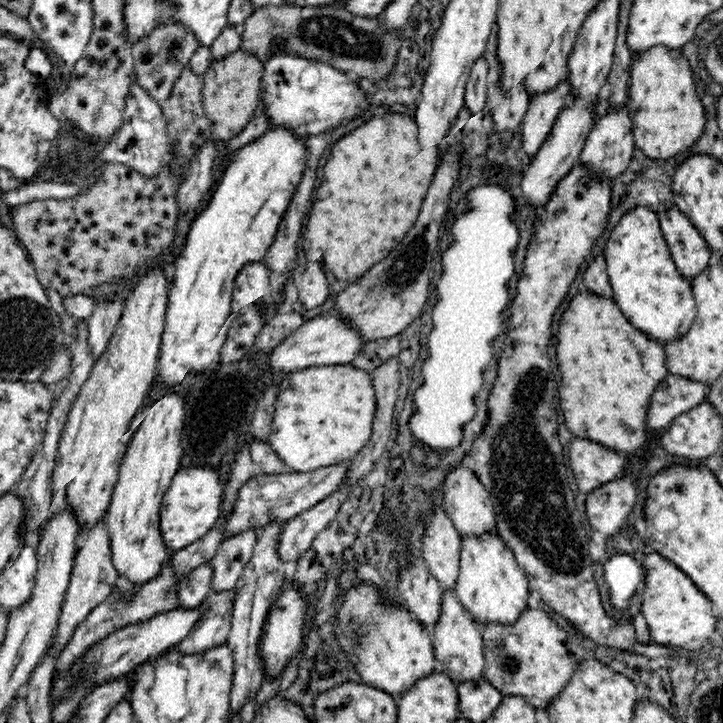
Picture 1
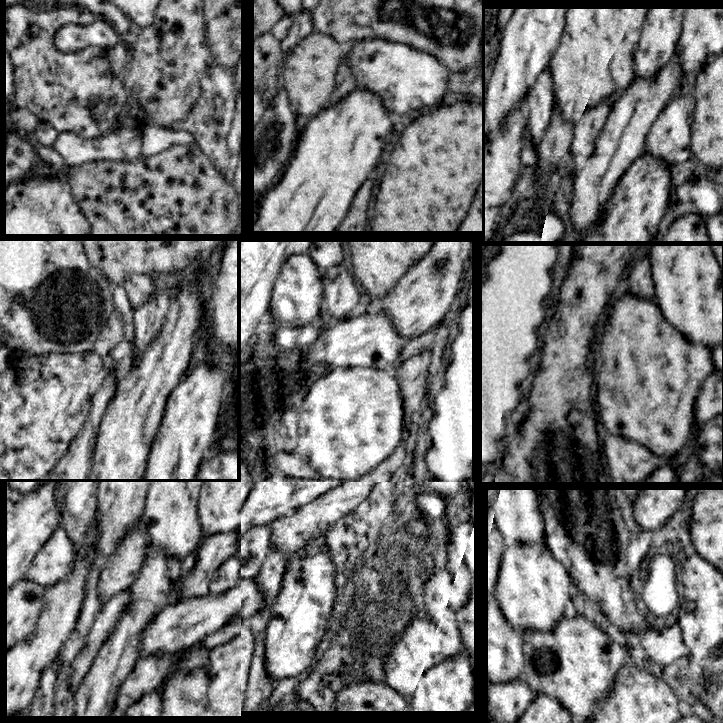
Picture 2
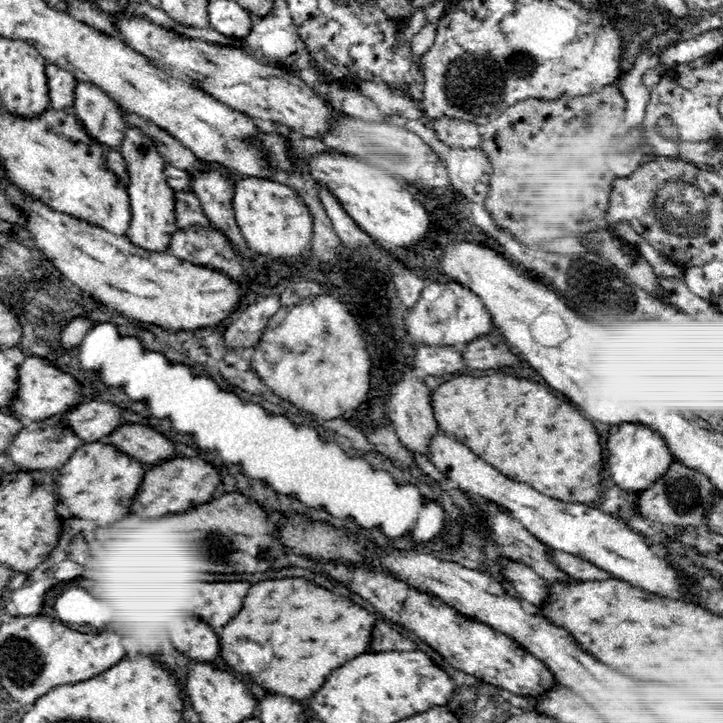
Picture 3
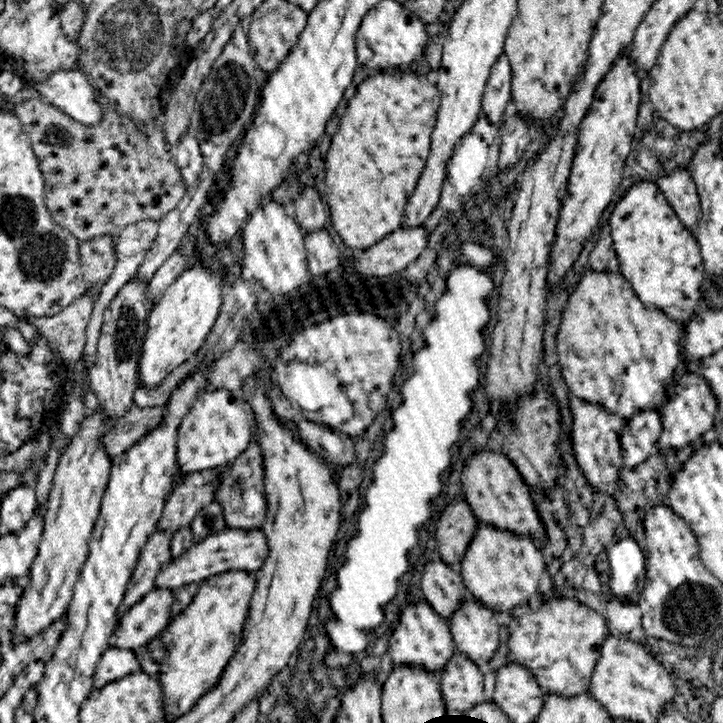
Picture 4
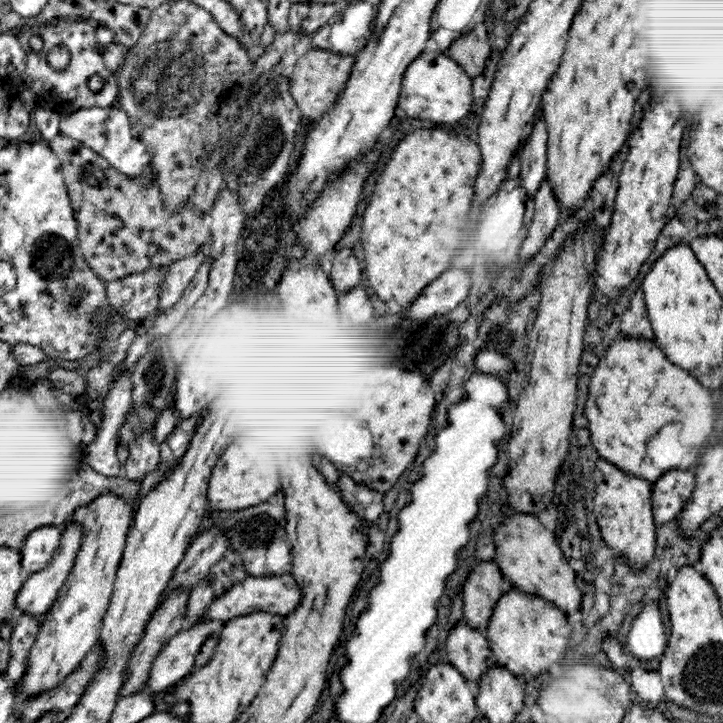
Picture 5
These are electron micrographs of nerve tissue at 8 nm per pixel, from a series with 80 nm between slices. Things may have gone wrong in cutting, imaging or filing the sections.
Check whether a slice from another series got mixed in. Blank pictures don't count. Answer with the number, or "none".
none

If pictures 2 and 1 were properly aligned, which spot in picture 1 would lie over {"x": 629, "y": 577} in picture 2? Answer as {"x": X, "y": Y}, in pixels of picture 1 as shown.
{"x": 589, "y": 581}

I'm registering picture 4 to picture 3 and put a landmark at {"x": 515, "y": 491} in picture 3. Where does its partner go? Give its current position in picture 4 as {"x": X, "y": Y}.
{"x": 436, "y": 146}

